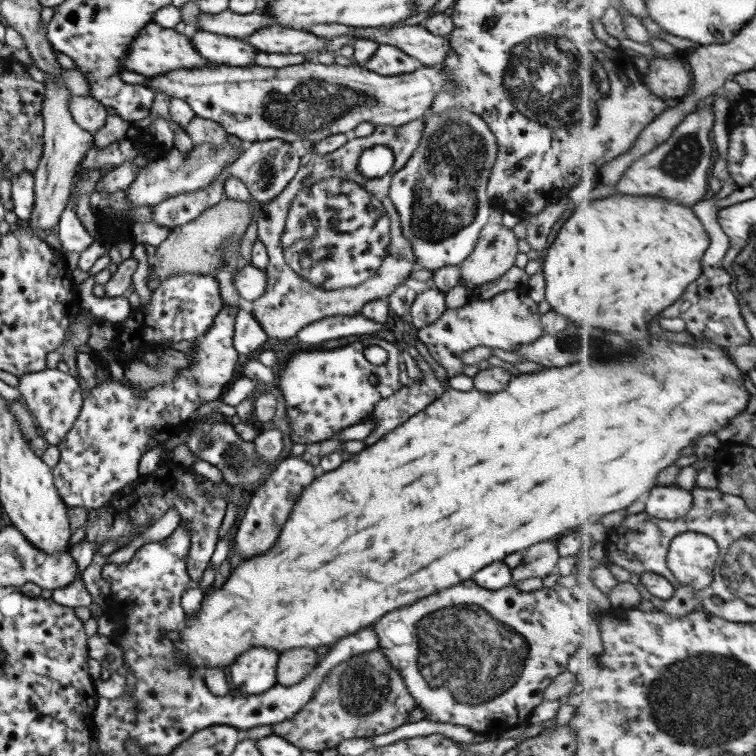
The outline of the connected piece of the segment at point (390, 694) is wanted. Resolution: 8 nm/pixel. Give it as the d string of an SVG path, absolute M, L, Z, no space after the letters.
M375 648L329 668L307 704L289 720L272 724L271 730L297 748L319 753L325 748L336 748L339 741L348 738L374 737L393 731L407 722L409 711L414 708L414 698L407 692L401 674Z

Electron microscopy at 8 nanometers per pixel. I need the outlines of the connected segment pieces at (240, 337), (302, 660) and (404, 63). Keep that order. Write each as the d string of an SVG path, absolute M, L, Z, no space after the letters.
M247 305L240 307L236 312L232 334L232 346L240 359L245 359L246 355L257 350L267 340L267 337L253 317L251 308Z
M289 648L279 653L276 664L276 684L297 684L317 664L317 653L312 648Z
M391 44L379 45L373 56L363 64L365 69L376 72L379 76L407 74L413 72L418 66L417 60Z

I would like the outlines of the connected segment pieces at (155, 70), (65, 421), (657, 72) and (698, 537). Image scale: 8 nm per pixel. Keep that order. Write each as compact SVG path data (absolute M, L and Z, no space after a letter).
M155 22L145 24L133 42L129 42L127 56L121 58L121 67L123 70L136 72L145 77L153 78L167 74L167 72L181 70L183 68L201 68L203 66L212 66L211 61L201 57L189 39L188 30L182 28L163 28Z
M46 368L41 372L31 372L19 376L16 388L21 396L21 403L31 413L32 420L41 429L43 438L53 446L59 440L63 440L65 434L69 432L70 426L76 422L82 404L77 379L56 368Z
M655 57L649 63L645 85L655 96L682 99L691 92L694 85L694 73L683 60Z
M686 532L676 536L671 543L667 560L668 573L677 577L682 586L705 589L713 583L714 571L719 560L719 543L706 534Z

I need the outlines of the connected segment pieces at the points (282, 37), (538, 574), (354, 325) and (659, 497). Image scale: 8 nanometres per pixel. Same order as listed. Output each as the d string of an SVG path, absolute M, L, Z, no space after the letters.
M275 24L260 28L244 40L253 45L257 52L303 54L303 52L326 52L326 41L308 30L298 31Z
M554 540L533 544L533 546L521 550L521 556L523 556L523 560L519 566L510 569L510 584L528 578L543 578L559 567L566 567L555 549Z
M360 314L354 316L335 316L313 322L296 332L296 337L305 346L317 346L322 342L347 338L355 334L369 334L384 328L383 325L366 320Z
M677 485L655 486L646 500L645 510L663 520L677 520L689 514L694 499L691 490Z

